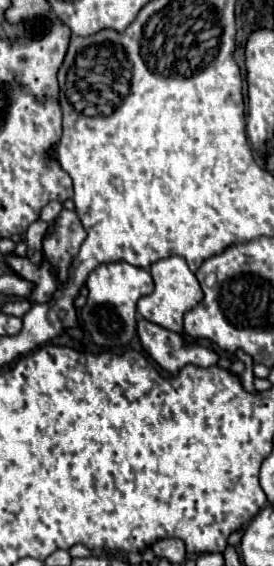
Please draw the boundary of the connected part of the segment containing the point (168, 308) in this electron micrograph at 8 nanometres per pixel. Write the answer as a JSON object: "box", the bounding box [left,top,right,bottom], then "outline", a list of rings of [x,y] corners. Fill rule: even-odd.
{"box":[137,256,203,332],"outline":[[[169,256],[169,258],[159,260],[149,268],[149,272],[153,276],[155,290],[137,302],[137,312],[145,320],[155,322],[157,326],[181,332],[183,330],[183,316],[203,300],[203,292],[201,292],[201,286],[195,278],[195,274],[189,270],[187,262],[181,256]]]}

